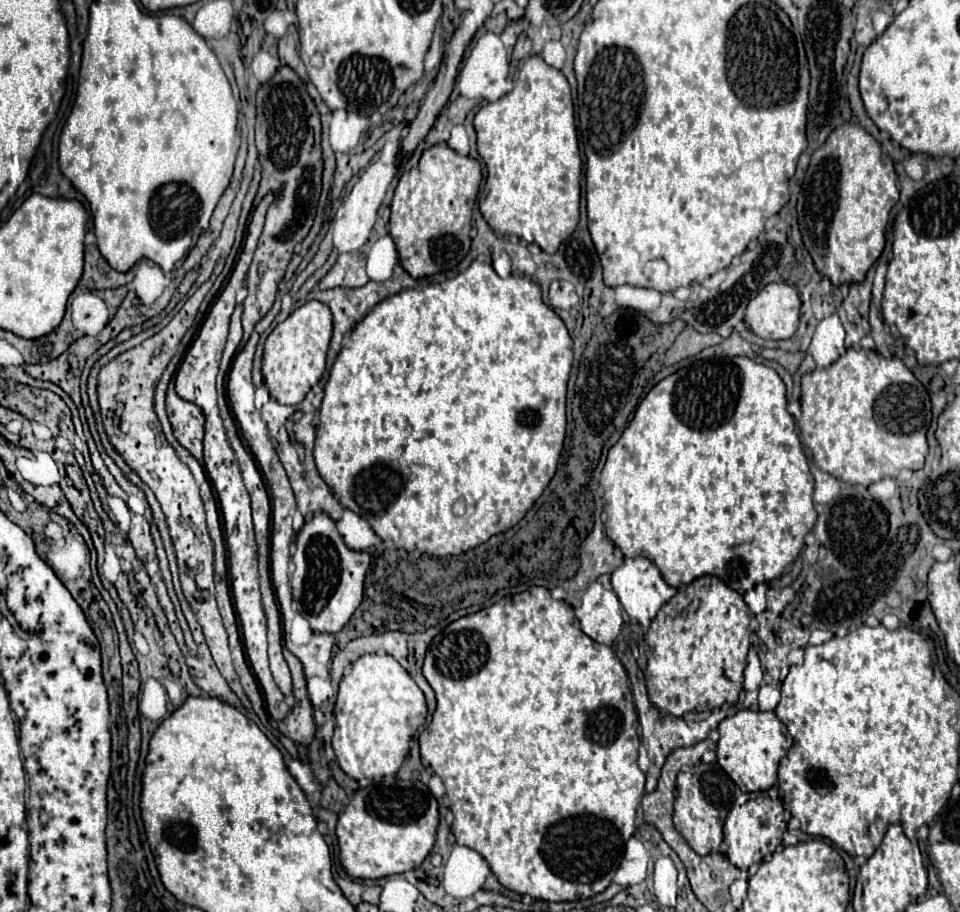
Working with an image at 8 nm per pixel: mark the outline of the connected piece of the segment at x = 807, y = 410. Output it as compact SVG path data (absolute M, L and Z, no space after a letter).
M849 348L837 362L833 362L829 368L823 368L823 370L813 370L809 374L803 376L801 380L801 410L803 410L803 416L799 420L799 428L801 428L801 438L803 442L811 448L813 452L813 460L815 460L815 466L835 478L839 478L841 482L841 490L845 486L851 486L851 484L863 484L863 486L869 486L873 482L879 482L883 478L897 478L901 474L901 470L921 470L923 464L925 464L925 456L927 456L927 430L929 430L929 424L931 424L931 400L929 400L929 394L925 390L925 386L913 376L913 372L899 360L899 358L885 358L881 354L877 354L875 350L853 350Z

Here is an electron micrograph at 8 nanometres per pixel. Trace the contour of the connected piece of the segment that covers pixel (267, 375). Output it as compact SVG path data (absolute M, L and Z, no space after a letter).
M317 300L297 308L287 320L279 322L265 340L263 352L263 380L269 386L271 398L281 404L299 404L305 394L321 380L333 330L331 310Z

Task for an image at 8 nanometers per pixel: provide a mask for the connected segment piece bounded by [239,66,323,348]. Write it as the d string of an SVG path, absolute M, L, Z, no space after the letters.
M281 66L275 76L265 82L257 90L257 124L255 124L255 134L257 134L257 150L259 150L259 162L263 168L263 176L259 182L259 192L257 194L275 194L275 202L267 210L267 220L265 220L265 230L259 238L257 252L253 256L251 268L247 272L247 298L243 302L243 342L239 348L243 348L255 328L255 324L269 312L269 308L275 302L277 294L277 284L283 280L287 264L293 256L295 244L303 242L305 236L309 234L313 226L313 218L317 212L317 202L321 194L321 176L323 176L323 156L321 156L321 120L315 102L305 90L305 82L295 74L293 68Z

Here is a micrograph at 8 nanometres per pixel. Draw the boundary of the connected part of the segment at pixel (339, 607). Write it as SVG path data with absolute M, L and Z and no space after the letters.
M313 514L295 534L295 552L291 556L295 566L291 574L293 600L299 604L301 616L315 632L337 634L359 608L363 600L363 580L371 564L367 552L355 552L345 546L335 522L325 514Z

